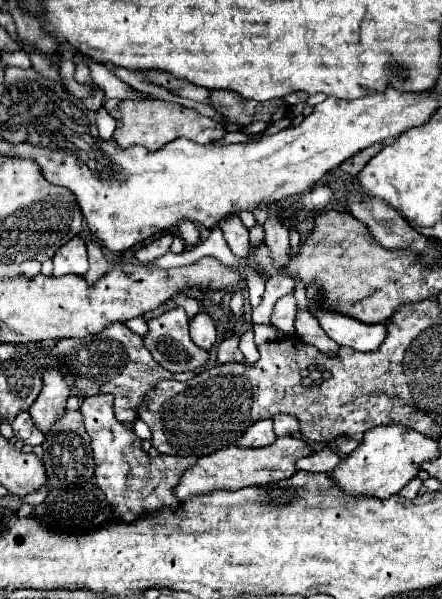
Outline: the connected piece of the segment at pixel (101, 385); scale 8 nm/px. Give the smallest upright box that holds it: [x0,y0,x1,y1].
[46,322,196,422]

